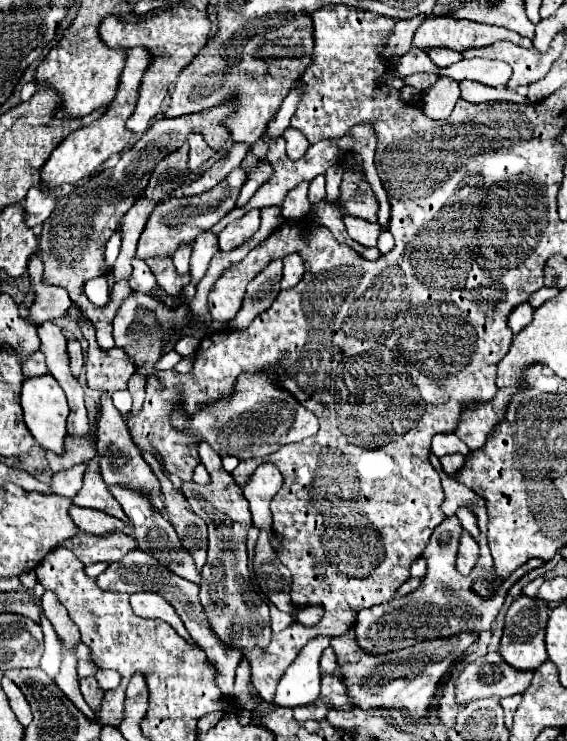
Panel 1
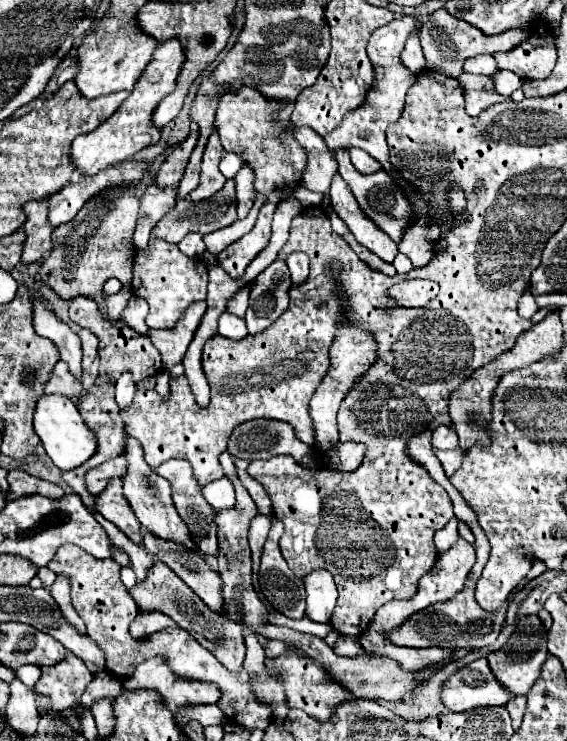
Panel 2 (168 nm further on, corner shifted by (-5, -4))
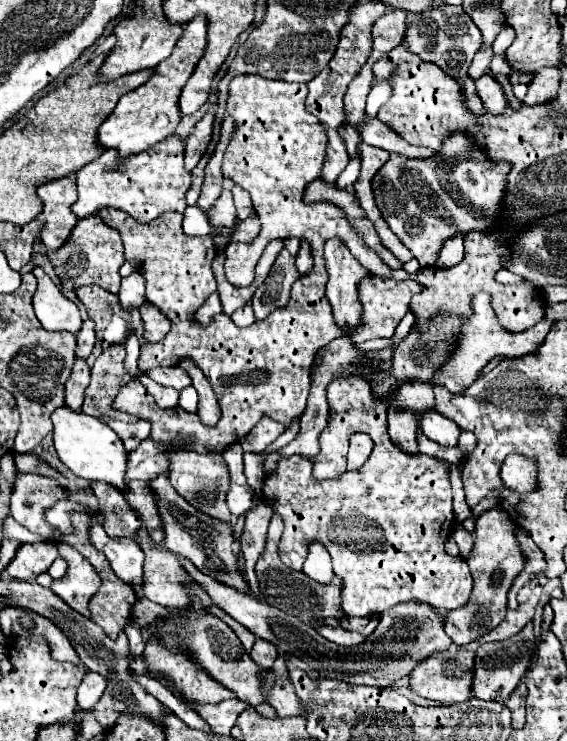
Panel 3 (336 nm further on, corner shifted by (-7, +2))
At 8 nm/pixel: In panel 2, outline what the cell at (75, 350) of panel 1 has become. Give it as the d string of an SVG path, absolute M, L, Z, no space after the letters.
M80 330L78 332L78 336L80 336L80 340L82 340L82 352L84 352L84 356L82 356L82 368L86 370L90 364L92 364L92 360L96 358L96 348L98 348L98 338L92 334L92 332L88 332L88 330Z

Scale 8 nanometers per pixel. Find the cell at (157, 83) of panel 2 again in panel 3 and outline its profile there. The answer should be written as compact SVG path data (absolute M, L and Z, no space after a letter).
M198 14L184 26L184 34L174 46L174 52L156 66L156 74L138 90L132 90L120 98L114 112L100 126L98 142L104 148L116 148L118 156L126 158L134 152L144 152L146 148L152 148L154 144L172 136L178 122L182 120L182 112L178 108L178 96L188 78L192 76L204 50L206 50L206 14Z

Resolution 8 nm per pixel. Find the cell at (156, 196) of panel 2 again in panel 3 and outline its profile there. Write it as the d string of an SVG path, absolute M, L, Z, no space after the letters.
M170 136L154 148L118 160L106 150L102 156L86 164L78 174L78 200L74 214L80 218L94 214L98 208L118 208L128 212L142 224L158 218L162 212L184 212L186 194L190 190L190 172L184 168L184 140Z

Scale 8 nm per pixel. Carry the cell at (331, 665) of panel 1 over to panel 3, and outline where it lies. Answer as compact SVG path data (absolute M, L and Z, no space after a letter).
M316 626L318 632L322 632L322 636L338 646L358 646L364 642L364 636L360 632L354 630L344 630L342 626Z

